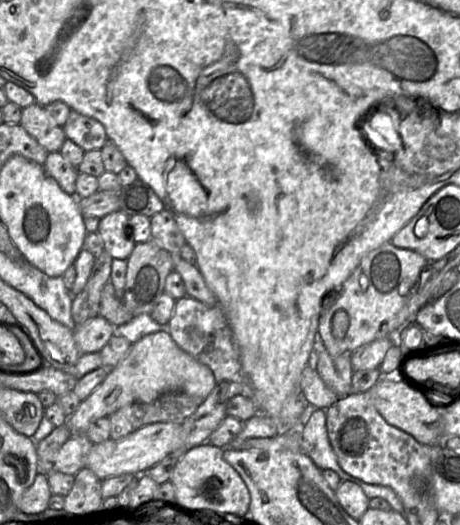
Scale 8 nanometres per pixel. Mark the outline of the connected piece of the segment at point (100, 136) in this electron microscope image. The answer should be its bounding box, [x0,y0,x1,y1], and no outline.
[62,110,108,151]

